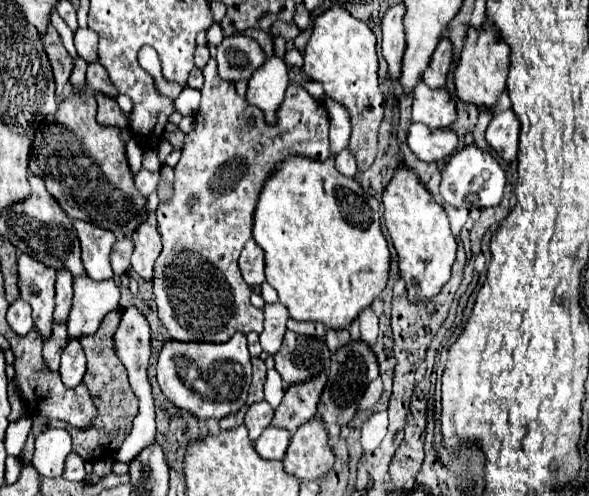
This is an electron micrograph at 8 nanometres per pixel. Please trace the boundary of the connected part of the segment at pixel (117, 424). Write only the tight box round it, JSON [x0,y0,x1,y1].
[21,310,139,464]

